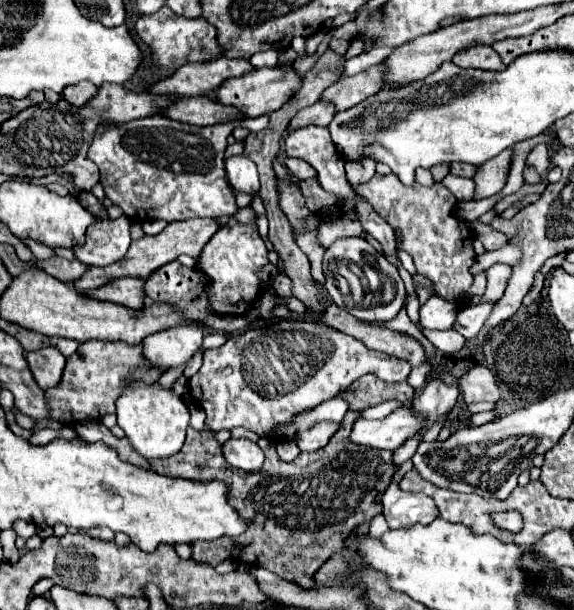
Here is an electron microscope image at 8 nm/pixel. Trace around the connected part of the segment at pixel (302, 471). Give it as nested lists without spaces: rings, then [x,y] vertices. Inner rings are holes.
[[[348,411],[342,427],[334,433],[328,445],[308,453],[302,451],[292,463],[284,463],[278,459],[274,443],[268,439],[262,439],[262,447],[266,453],[264,467],[260,471],[242,471],[236,467],[230,467],[222,455],[220,443],[214,439],[212,431],[206,427],[202,433],[188,429],[186,443],[178,455],[172,455],[170,459],[158,459],[158,463],[150,463],[156,473],[174,477],[174,479],[188,479],[188,481],[200,481],[208,483],[212,479],[222,481],[228,487],[228,503],[238,511],[242,521],[246,521],[248,529],[238,537],[220,537],[216,541],[194,541],[192,547],[192,561],[206,563],[216,567],[222,561],[236,561],[244,563],[246,567],[264,567],[268,571],[278,573],[280,577],[288,581],[298,581],[304,577],[312,577],[318,567],[330,559],[334,553],[340,553],[344,547],[346,537],[350,531],[354,531],[360,523],[366,519],[370,521],[376,513],[382,511],[382,507],[374,507],[374,495],[388,487],[390,479],[394,477],[394,467],[390,467],[390,451],[378,451],[362,445],[350,443],[350,427],[358,419],[358,411]]]

